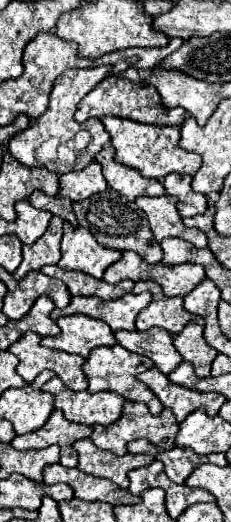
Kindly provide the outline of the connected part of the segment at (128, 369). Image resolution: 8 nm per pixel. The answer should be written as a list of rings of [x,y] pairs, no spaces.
[[[120,344],[116,346],[104,346],[104,348],[96,348],[92,350],[92,356],[86,358],[84,362],[84,372],[88,376],[88,390],[90,392],[102,392],[102,390],[110,390],[110,392],[116,392],[120,394],[124,400],[130,400],[130,402],[144,402],[152,414],[162,414],[164,406],[162,402],[152,394],[152,390],[142,384],[138,380],[136,374],[144,372],[152,368],[152,360],[146,358],[146,356],[140,356],[140,354],[132,354],[130,350],[124,350]]]

